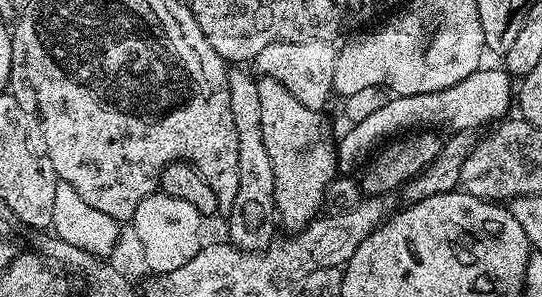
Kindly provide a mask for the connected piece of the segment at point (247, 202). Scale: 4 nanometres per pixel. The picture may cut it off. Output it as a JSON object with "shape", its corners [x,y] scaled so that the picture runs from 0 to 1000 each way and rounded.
{"shape":[[[419,229],[421,337],[428,347],[428,414],[435,414],[435,495],[439,498],[443,630],[435,630],[435,673],[421,707],[424,731],[423,822],[456,852],[474,852],[491,838],[498,815],[507,808],[506,758],[509,771],[509,707],[506,700],[506,593],[502,589],[502,535],[494,535],[494,495],[487,495],[487,441],[480,418],[480,306],[476,303],[476,259],[467,242],[452,246],[452,229]]]}

